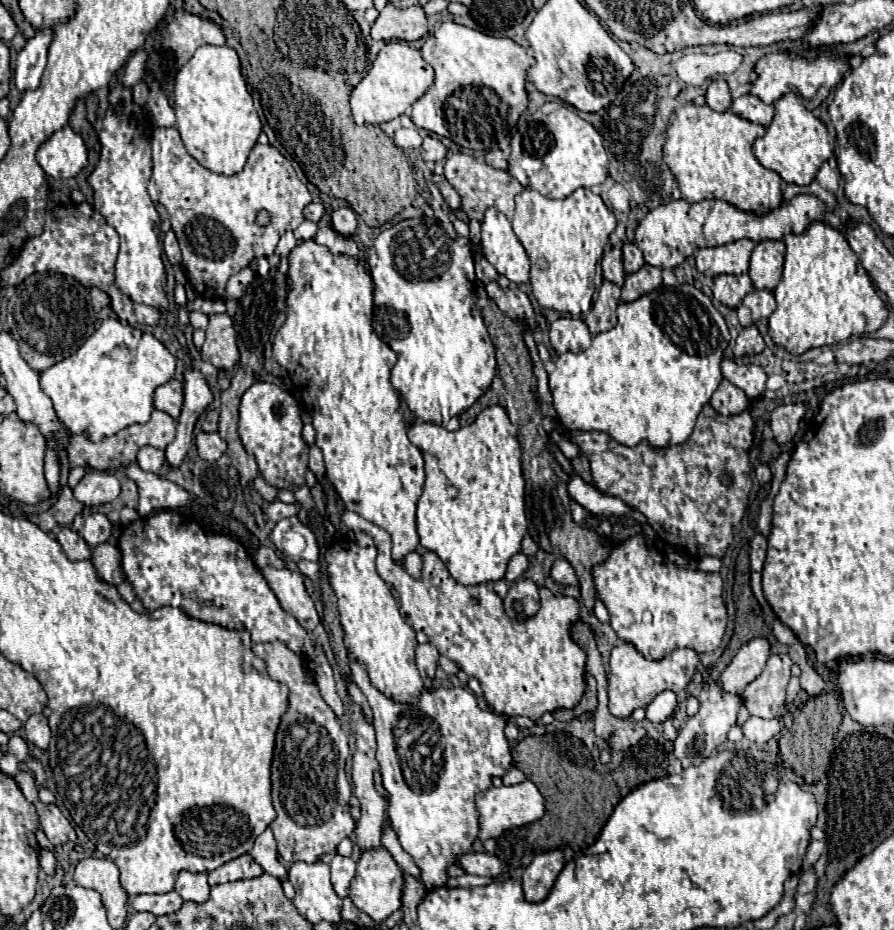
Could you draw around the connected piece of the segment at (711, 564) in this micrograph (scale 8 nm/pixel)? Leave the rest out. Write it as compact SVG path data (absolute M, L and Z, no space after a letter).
M704 557L698 562L698 569L703 572L719 571L721 566L722 562L717 557Z

